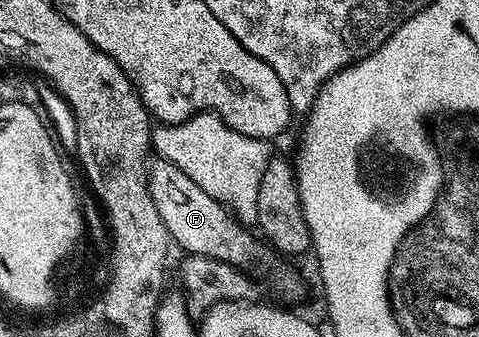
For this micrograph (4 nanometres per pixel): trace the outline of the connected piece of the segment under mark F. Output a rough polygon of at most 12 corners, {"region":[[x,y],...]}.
{"region":[[174,162],[146,179],[171,243],[247,272],[276,258]]}

